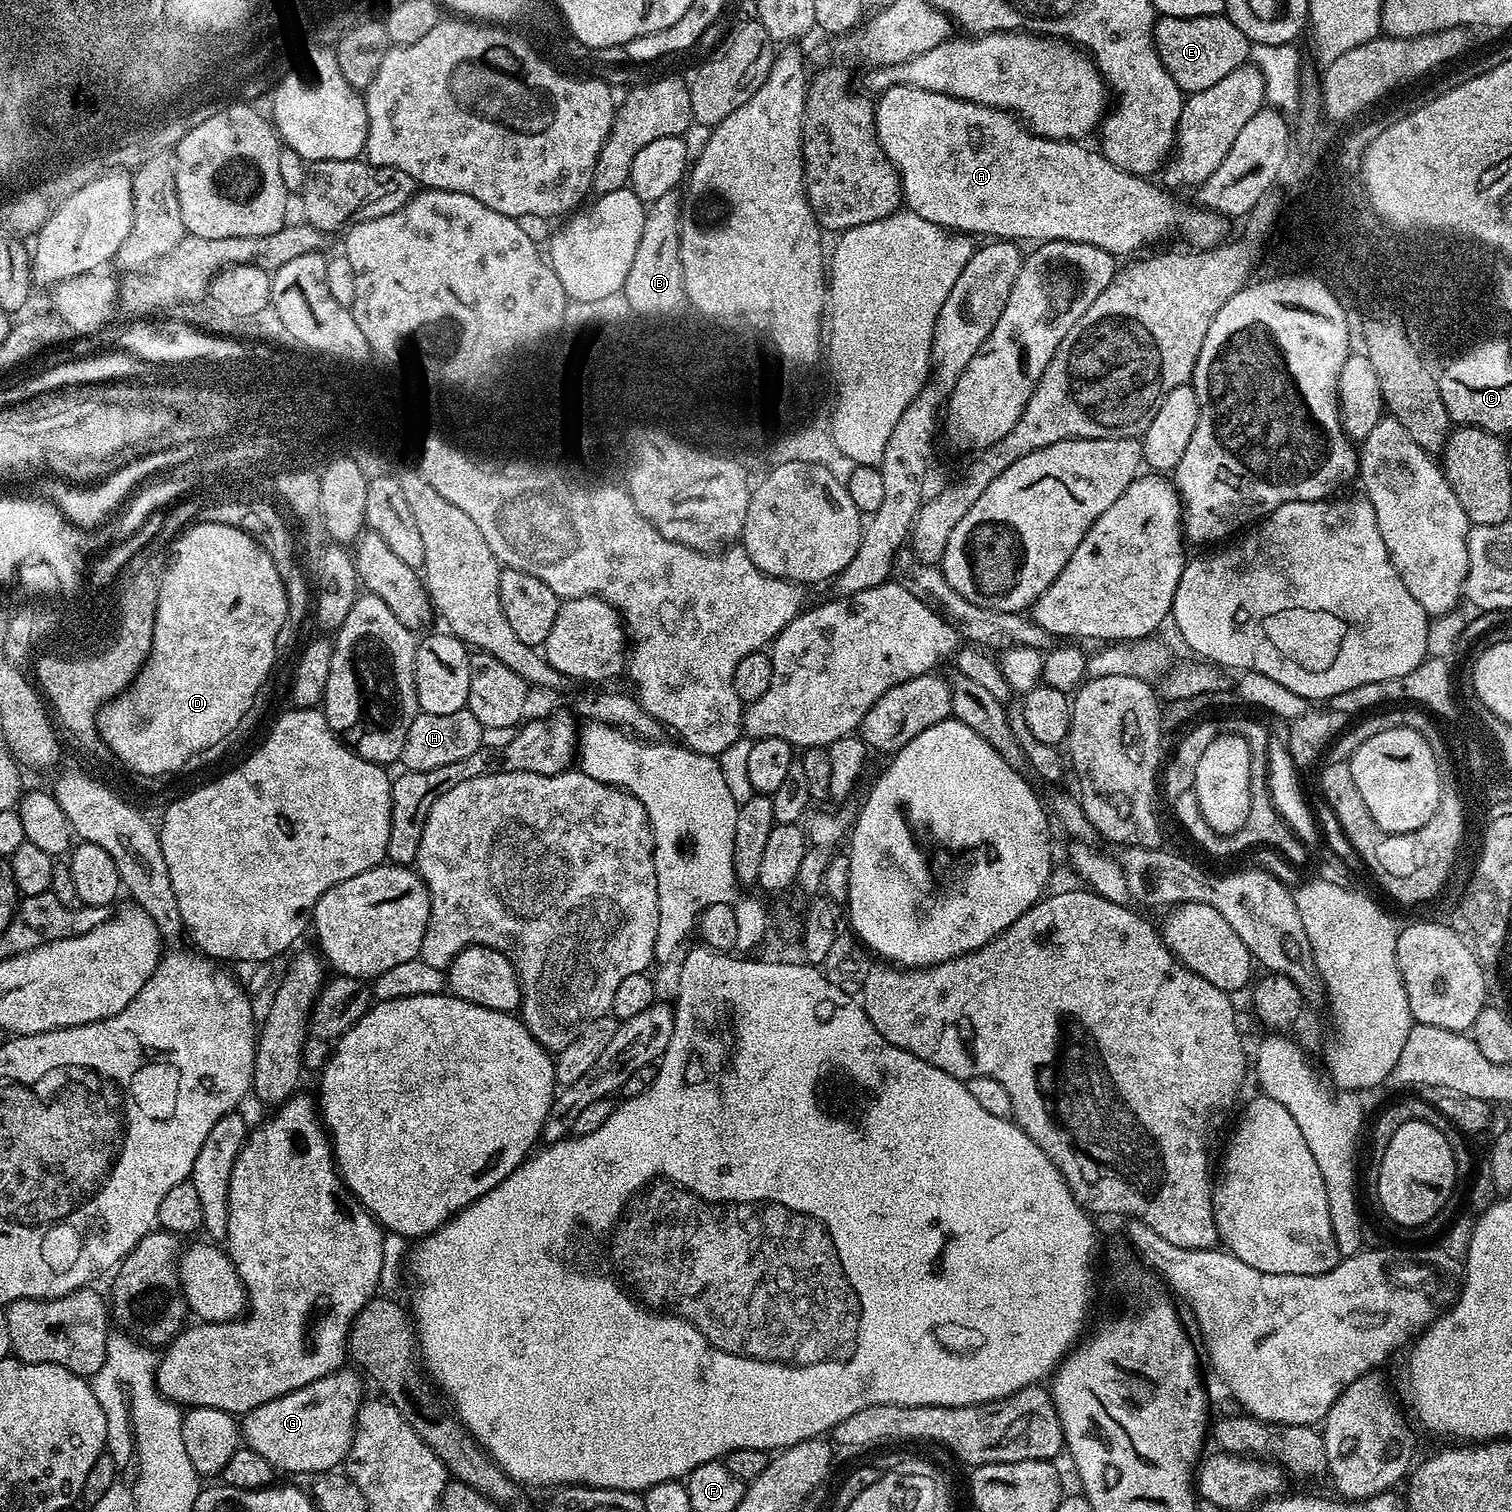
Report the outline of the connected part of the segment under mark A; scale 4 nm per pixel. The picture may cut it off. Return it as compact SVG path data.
M893 84L893 85L892 85L892 87L891 87L891 88L887 88L887 89L886 89L886 90L885 90L885 92L883 92L883 94L882 94L882 95L881 95L881 96L880 96L880 97L879 97L879 99L877 99L877 100L876 100L876 101L875 101L875 104L874 104L874 107L875 107L875 109L876 109L876 137L877 137L877 138L878 138L878 142L879 142L879 143L880 143L880 145L881 145L881 146L882 146L882 150L883 150L883 151L885 151L885 152L887 152L887 153L891 153L891 155L892 155L892 158L893 158L893 159L894 159L894 160L896 160L896 163L897 163L897 164L900 164L900 170L899 170L899 172L898 172L898 173L899 173L899 175L900 175L900 187L901 187L901 189L902 189L902 200L903 200L903 203L904 203L904 204L905 204L905 205L907 205L907 207L908 207L908 208L909 208L909 209L911 209L911 211L913 211L913 212L916 212L916 213L917 213L917 214L918 214L918 215L919 215L919 216L921 216L921 217L922 217L922 218L926 218L926 222L934 222L934 223L935 223L935 224L936 224L936 225L937 225L937 226L938 226L938 227L939 227L939 228L947 228L947 229L949 229L949 230L958 230L958 231L968 231L968 232L970 232L970 233L971 233L971 234L977 234L977 232L981 232L981 234L982 234L982 235L984 235L984 236L988 236L988 237L984 237L984 238L999 238L999 239L1000 239L1000 240L1001 240L1001 241L1013 241L1013 242L1023 242L1023 241L1022 241L1022 240L1032 240L1032 241L1031 241L1031 242L1043 242L1043 241L1045 241L1045 240L1073 240L1073 241L1074 241L1074 242L1082 242L1082 243L1083 243L1083 244L1089 244L1089 245L1090 245L1090 246L1098 246L1098 247L1099 247L1099 248L1101 248L1101 249L1102 249L1102 250L1106 250L1106 251L1107 251L1107 252L1110 252L1110 253L1112 253L1112 255L1113 255L1113 256L1115 256L1115 257L1117 257L1117 258L1123 258L1123 256L1128 256L1128 255L1129 255L1129 256L1128 256L1128 257L1131 257L1131 256L1132 256L1132 255L1133 255L1133 254L1136 254L1136 253L1132 253L1132 254L1131 254L1131 252L1136 252L1136 251L1138 251L1138 250L1139 250L1139 248L1144 248L1144 247L1146 247L1146 246L1147 246L1147 244L1156 244L1156 243L1158 243L1158 242L1159 242L1159 240L1160 240L1160 239L1162 239L1162 238L1163 238L1163 236L1168 236L1168 235L1170 235L1170 234L1171 234L1171 232L1172 232L1172 231L1174 231L1174 230L1175 230L1175 228L1176 228L1176 223L1178 223L1178 222L1179 222L1179 220L1180 220L1180 216L1179 216L1179 214L1178 214L1178 213L1176 213L1176 200L1175 200L1175 198L1174 198L1174 197L1172 197L1172 196L1175 196L1175 195L1172 195L1172 194L1169 194L1169 193L1168 193L1168 192L1167 192L1167 191L1165 191L1165 189L1164 189L1164 188L1163 188L1163 187L1160 187L1160 186L1157 186L1157 188L1155 188L1155 186L1154 186L1154 185L1152 185L1152 184L1151 184L1151 183L1152 183L1152 182L1153 182L1153 181L1152 181L1152 180L1151 180L1151 179L1148 179L1148 178L1145 178L1145 177L1142 177L1142 176L1131 176L1131 175L1130 175L1130 173L1128 173L1128 172L1123 172L1123 170L1122 170L1122 169L1120 169L1120 168L1119 168L1119 167L1118 167L1118 166L1114 166L1114 165L1113 165L1113 164L1112 164L1112 163L1110 163L1110 161L1109 161L1109 160L1107 160L1107 158L1105 158L1105 156L1103 156L1103 154L1101 154L1101 152L1099 152L1099 151L1098 151L1098 150L1093 150L1093 149L1092 149L1092 152L1091 152L1091 150L1090 150L1090 149L1088 149L1088 148L1083 148L1083 147L1084 147L1084 146L1085 146L1085 145L1084 145L1084 144L1083 144L1083 143L1080 143L1080 142L1077 142L1077 141L1074 141L1074 140L1051 140L1051 139L1050 139L1050 138L1046 138L1046 137L1045 137L1045 136L1039 136L1039 135L1038 135L1038 134L1034 134L1034 133L1033 133L1033 132L1031 132L1031 131L1030 131L1030 130L1029 130L1029 129L1028 129L1028 128L1027 128L1027 127L1026 127L1026 126L1025 126L1025 125L1024 125L1024 124L1023 124L1023 123L1021 123L1021 121L1020 121L1020 120L1019 120L1019 119L1017 119L1017 117L1016 117L1016 116L1015 116L1015 115L1013 115L1013 113L1011 113L1011 112L1006 112L1006 111L1004 111L1004 109L1003 109L1003 108L987 108L987 107L986 107L986 106L982 106L982 105L981 105L981 104L975 104L975 103L974 103L974 102L966 102L966 101L965 101L965 100L959 100L959 99L958 99L958 98L954 98L954 97L953 97L953 96L947 96L947 95L946 95L946 94L940 94L940 93L938 93L938 92L931 92L931 91L930 91L930 90L922 90L922 89L921 89L921 88L915 88L915 87L914 87L914 86L902 86L902 85L901 85L901 84Z

